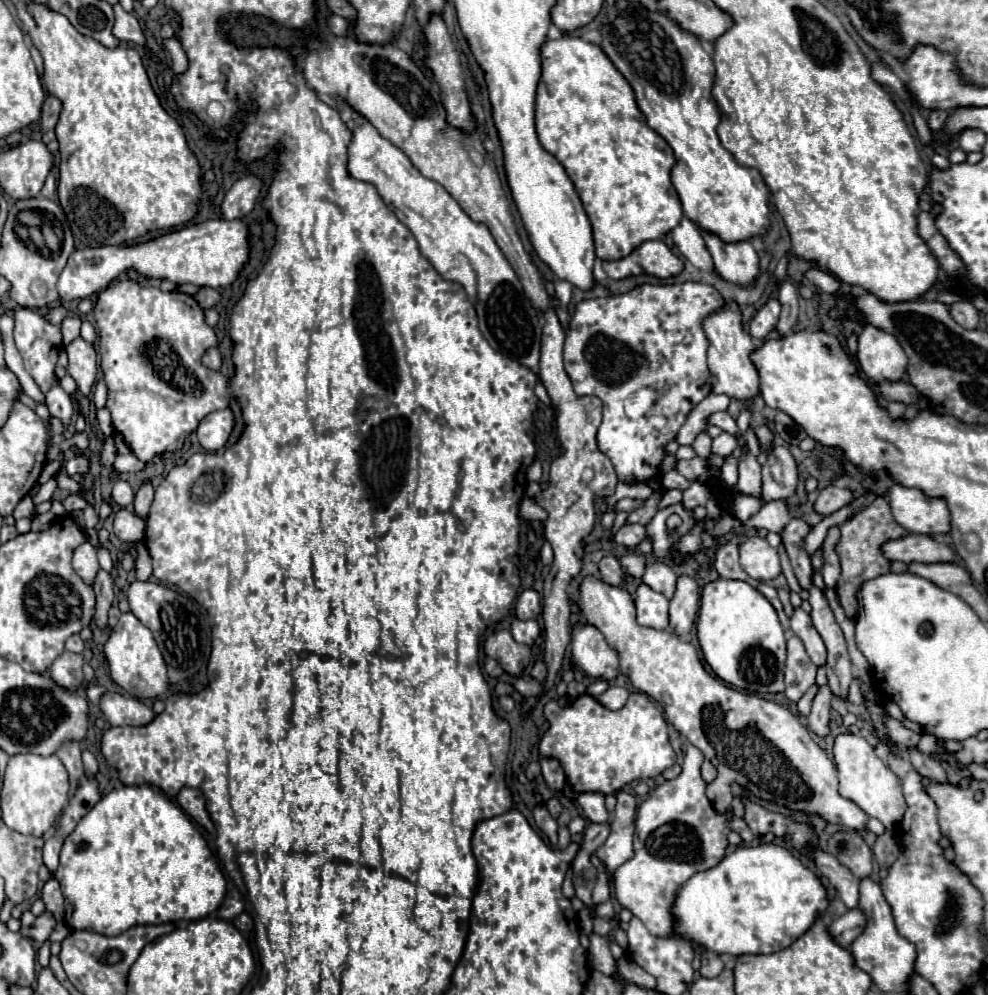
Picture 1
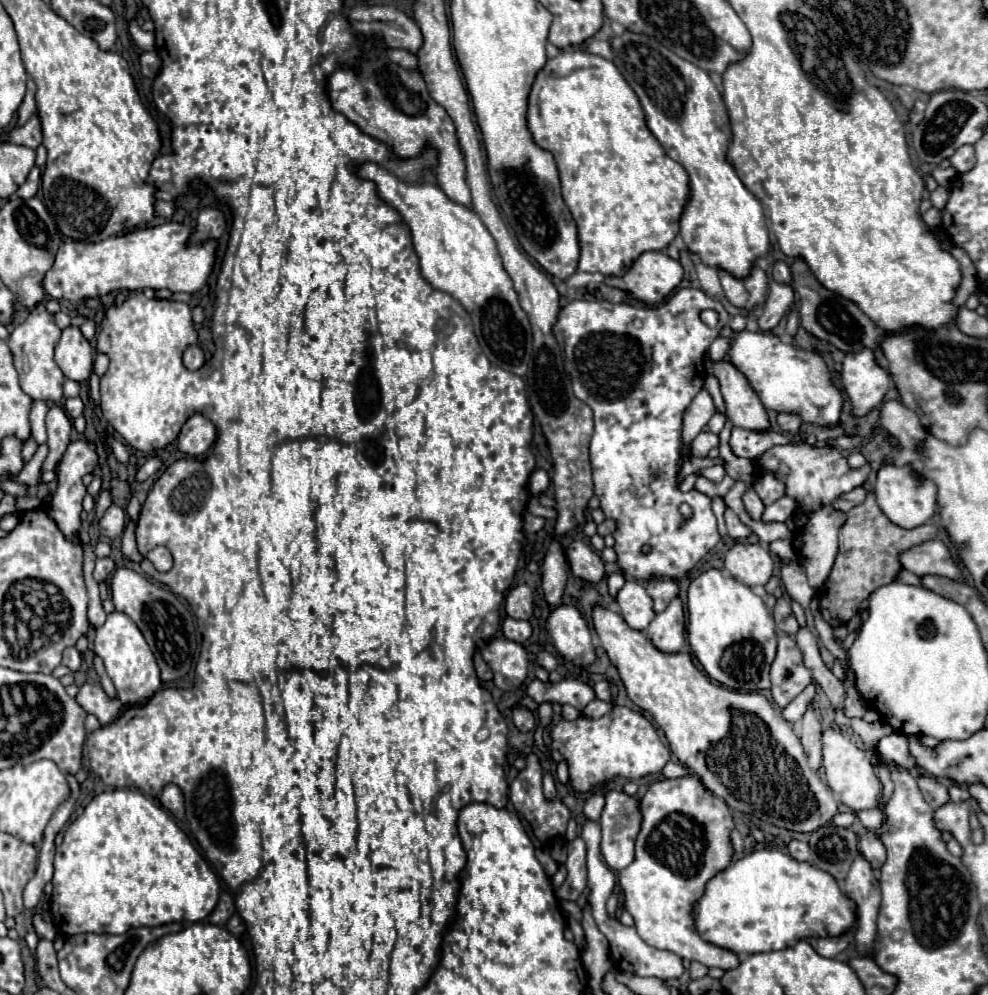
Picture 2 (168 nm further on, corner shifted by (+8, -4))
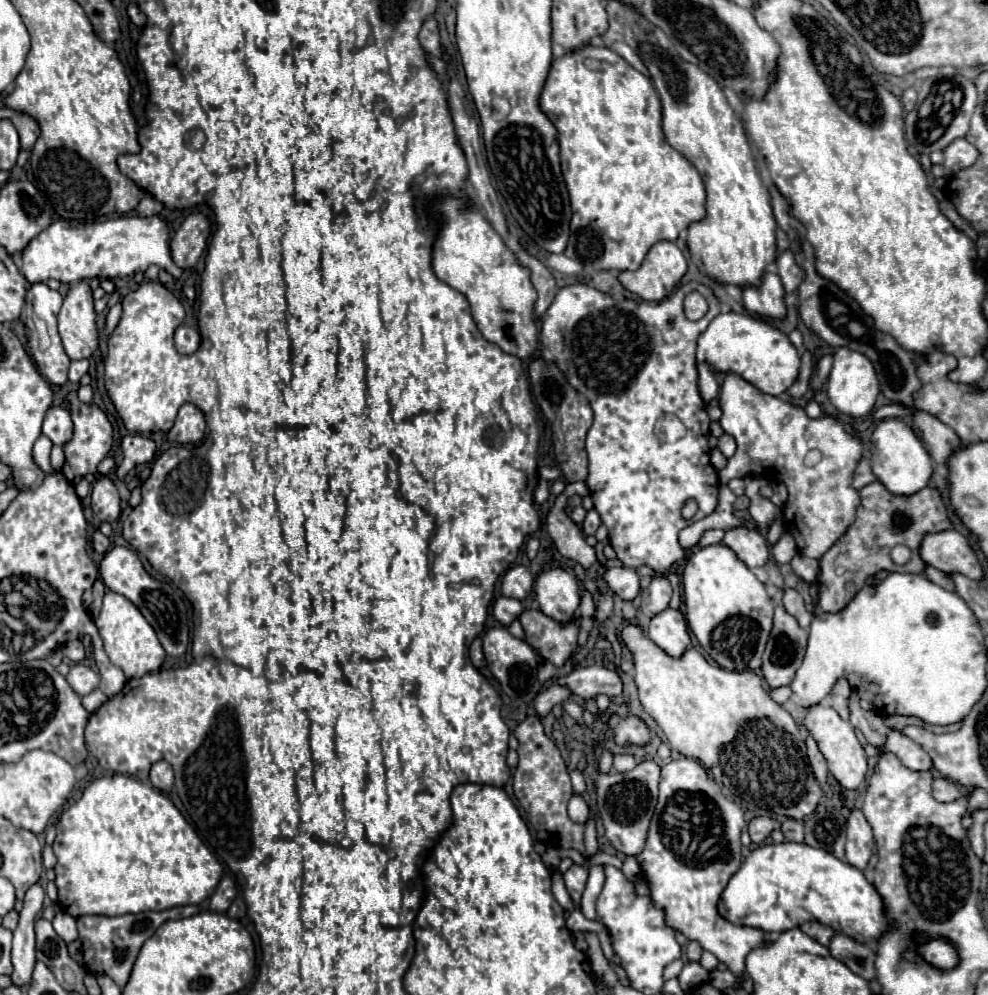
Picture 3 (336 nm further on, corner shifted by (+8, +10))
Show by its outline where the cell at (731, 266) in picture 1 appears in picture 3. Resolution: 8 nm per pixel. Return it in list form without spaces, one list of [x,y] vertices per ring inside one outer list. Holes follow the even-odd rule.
[[[767,272],[759,286],[743,288],[743,302],[749,312],[761,318],[783,320],[787,314],[785,290],[783,290],[781,278],[773,272]]]

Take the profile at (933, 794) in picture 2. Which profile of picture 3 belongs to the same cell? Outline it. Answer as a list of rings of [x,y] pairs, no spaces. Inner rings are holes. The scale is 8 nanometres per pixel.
[[[935,778],[933,780],[933,796],[939,802],[955,802],[961,796],[961,790],[955,782],[951,782],[947,778]]]

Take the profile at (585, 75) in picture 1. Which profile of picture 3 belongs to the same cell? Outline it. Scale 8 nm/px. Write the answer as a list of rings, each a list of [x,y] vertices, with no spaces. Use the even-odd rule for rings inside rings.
[[[583,46],[575,52],[561,56],[561,58],[555,58],[553,64],[551,64],[551,72],[549,72],[549,78],[545,82],[545,88],[541,92],[541,110],[549,116],[549,120],[559,130],[561,170],[563,170],[563,178],[565,178],[569,198],[571,198],[571,210],[573,210],[571,238],[569,238],[569,248],[567,248],[565,254],[571,256],[571,258],[577,258],[585,266],[585,270],[617,270],[617,272],[637,270],[653,244],[657,244],[661,240],[675,242],[681,230],[685,230],[689,224],[705,218],[705,186],[703,186],[703,180],[701,180],[699,172],[691,166],[691,162],[687,162],[687,158],[683,158],[683,154],[679,154],[675,148],[671,148],[665,142],[665,134],[663,134],[663,128],[661,128],[663,108],[661,108],[661,100],[659,100],[659,94],[657,94],[653,82],[647,76],[643,76],[639,70],[635,70],[631,64],[627,64],[611,48]]]

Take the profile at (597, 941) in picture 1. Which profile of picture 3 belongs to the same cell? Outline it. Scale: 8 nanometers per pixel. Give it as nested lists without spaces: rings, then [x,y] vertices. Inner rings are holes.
[[[553,872],[551,882],[553,882],[551,890],[553,890],[555,900],[557,900],[563,908],[573,910],[573,906],[571,906],[571,896],[569,896],[569,894],[567,894],[567,890],[565,890],[565,884],[563,884],[563,876],[561,876],[561,872]]]

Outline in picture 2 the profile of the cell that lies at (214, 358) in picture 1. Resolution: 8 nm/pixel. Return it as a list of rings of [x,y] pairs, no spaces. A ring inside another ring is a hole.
[[[189,346],[183,354],[183,364],[189,368],[189,370],[199,370],[203,364],[205,364],[205,356],[203,356],[203,350],[199,346]]]

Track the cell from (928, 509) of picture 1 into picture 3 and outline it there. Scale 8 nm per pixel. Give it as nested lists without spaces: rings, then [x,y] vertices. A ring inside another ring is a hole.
[[[887,418],[875,426],[871,436],[871,466],[873,474],[891,490],[893,494],[915,494],[929,484],[933,472],[933,460],[911,426],[901,418]]]

